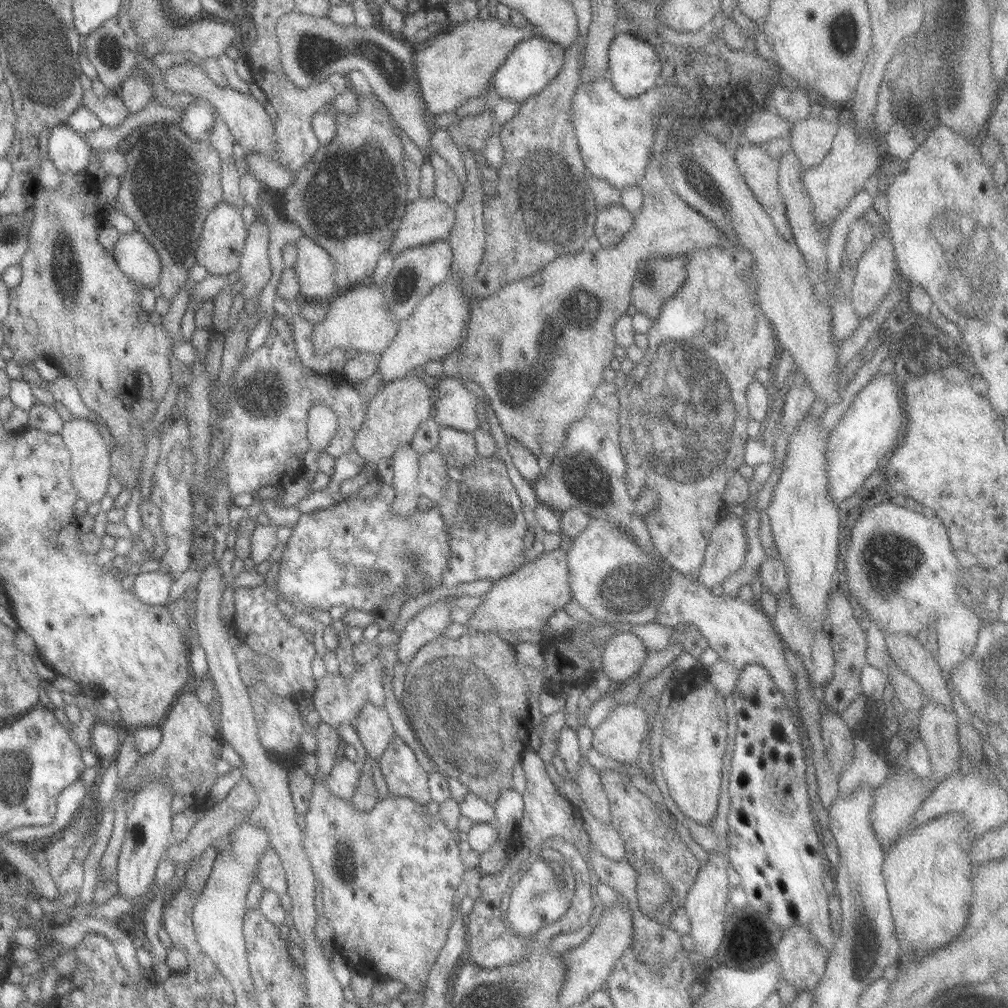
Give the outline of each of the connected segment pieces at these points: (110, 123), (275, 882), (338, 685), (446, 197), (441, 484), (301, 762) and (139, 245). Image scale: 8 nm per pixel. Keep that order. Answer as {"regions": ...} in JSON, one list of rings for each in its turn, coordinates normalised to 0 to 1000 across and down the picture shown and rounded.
{"regions":[[[[90,87],[82,90],[80,105],[86,107],[90,113],[94,113],[100,126],[114,128],[128,115],[118,96],[106,92],[102,98],[96,98]]],[[[265,839],[254,853],[250,861],[250,871],[259,877],[260,883],[273,885],[277,896],[283,906],[288,902],[288,891],[284,884],[284,874],[282,873],[282,863],[276,854],[276,850],[270,848],[270,844]]],[[[370,652],[362,659],[355,660],[345,672],[323,667],[313,675],[312,699],[317,714],[325,718],[330,725],[333,725],[340,718],[344,718],[344,720],[351,718],[355,706],[361,698],[379,700],[381,698],[380,674],[379,659],[375,652]]],[[[433,151],[423,155],[430,168],[430,192],[434,198],[449,206],[458,191],[457,182]]],[[[434,442],[416,451],[414,481],[417,491],[433,500],[439,492],[443,476],[443,462]]],[[[299,747],[299,751],[295,755],[295,760],[301,763],[312,775],[308,791],[306,792],[305,804],[301,807],[303,813],[303,820],[300,821],[300,842],[307,854],[310,866],[312,867],[313,877],[317,877],[318,883],[318,903],[319,908],[329,922],[329,942],[333,943],[346,956],[350,954],[350,946],[356,944],[360,946],[368,958],[372,962],[372,966],[382,966],[382,971],[390,971],[401,976],[402,988],[414,989],[418,980],[422,980],[422,971],[432,955],[434,946],[438,943],[443,930],[443,924],[447,918],[449,886],[455,877],[458,877],[458,867],[462,862],[456,851],[453,842],[453,831],[443,822],[439,816],[435,815],[433,811],[429,811],[422,802],[422,799],[414,798],[400,790],[384,790],[374,795],[367,805],[356,806],[349,802],[347,795],[336,794],[330,790],[325,782],[321,779],[321,774],[313,770],[313,756],[312,747]]],[[[138,229],[120,233],[110,254],[120,271],[134,282],[152,286],[158,278],[158,253]]]]}

